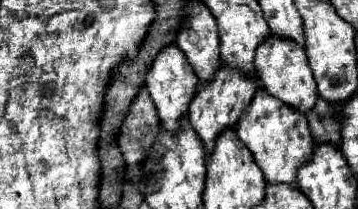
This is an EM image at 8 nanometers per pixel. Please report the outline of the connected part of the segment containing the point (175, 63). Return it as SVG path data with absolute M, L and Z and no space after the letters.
M166 45L162 47L162 51L154 57L154 61L150 63L148 71L146 71L146 87L150 97L154 99L154 105L158 109L158 117L160 123L168 129L174 131L178 127L178 121L182 115L188 113L188 105L196 93L200 79L194 75L190 63L186 61L186 55L182 55L178 45Z

